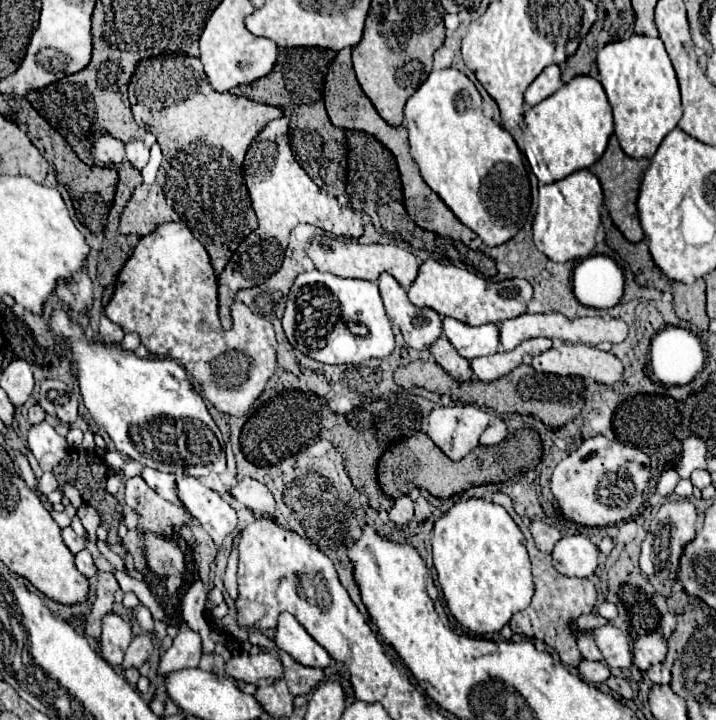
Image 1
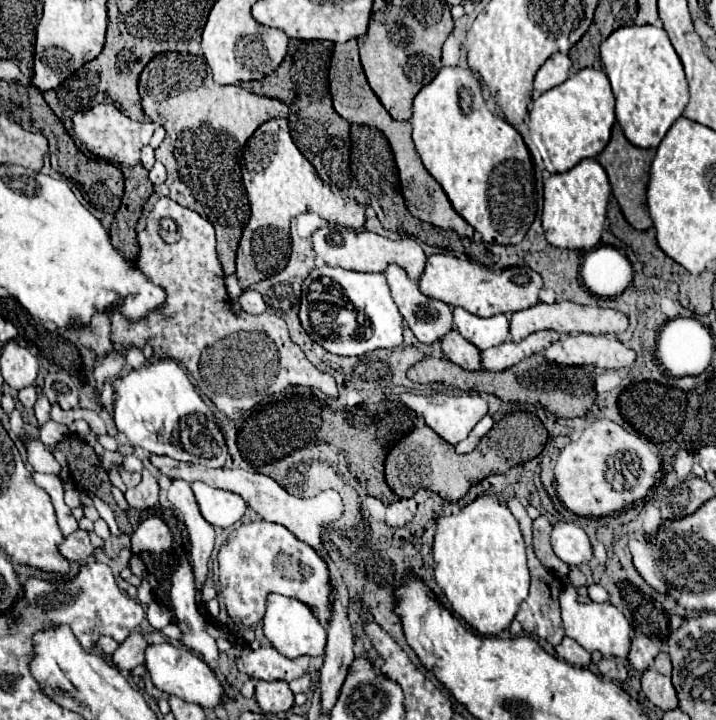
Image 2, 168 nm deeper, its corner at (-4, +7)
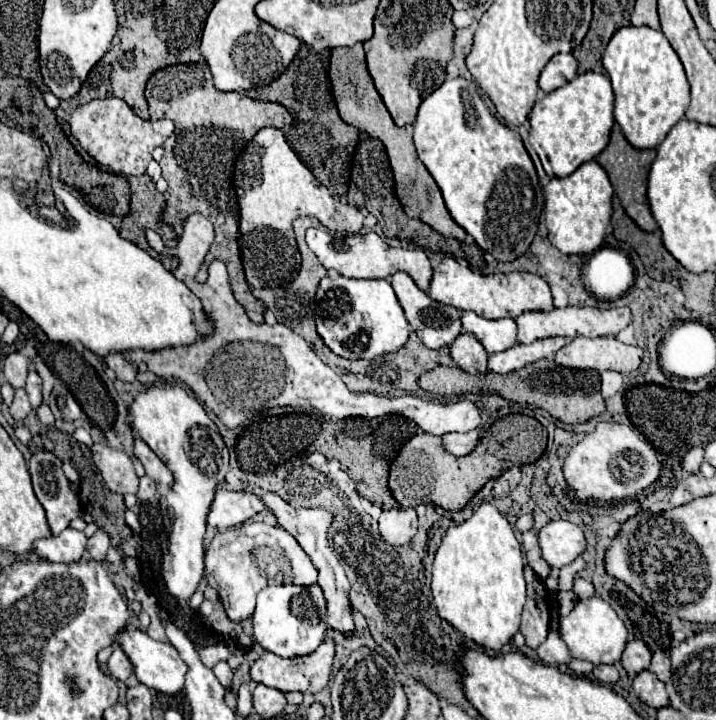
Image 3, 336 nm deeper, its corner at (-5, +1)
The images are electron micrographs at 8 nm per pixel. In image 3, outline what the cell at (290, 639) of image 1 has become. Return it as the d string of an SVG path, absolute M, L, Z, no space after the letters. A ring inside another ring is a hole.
M318 585L266 587L258 593L256 611L252 617L254 637L266 651L272 651L286 659L310 655L324 641L324 635L326 635L324 615L326 615L326 601L324 601L322 589Z

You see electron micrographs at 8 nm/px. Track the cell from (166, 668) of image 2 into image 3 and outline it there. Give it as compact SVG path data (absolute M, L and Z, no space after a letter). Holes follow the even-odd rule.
M124 629L122 633L118 633L118 643L130 657L134 665L134 673L140 683L164 695L178 695L180 691L184 691L184 675L188 673L188 667L184 667L184 661L180 659L178 651L170 643L154 641L146 635L146 631L138 631L138 629Z

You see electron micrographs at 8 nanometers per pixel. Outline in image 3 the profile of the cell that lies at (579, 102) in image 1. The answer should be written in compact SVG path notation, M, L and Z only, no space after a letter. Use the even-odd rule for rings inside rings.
M584 73L564 87L548 93L530 111L530 135L540 141L556 177L572 175L582 163L596 159L608 145L614 125L614 95L610 79L602 73Z

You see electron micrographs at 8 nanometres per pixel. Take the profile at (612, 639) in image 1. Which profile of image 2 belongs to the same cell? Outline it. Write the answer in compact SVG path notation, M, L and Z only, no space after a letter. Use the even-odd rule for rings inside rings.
M571 587L563 589L559 601L561 601L561 617L563 617L565 635L575 639L583 649L587 649L589 653L601 651L603 657L625 657L629 653L629 645L631 645L629 621L609 601L577 603L577 593Z

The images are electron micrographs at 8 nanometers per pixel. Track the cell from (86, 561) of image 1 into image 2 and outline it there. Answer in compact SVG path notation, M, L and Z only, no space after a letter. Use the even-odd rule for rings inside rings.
M73 531L71 535L65 537L65 541L59 545L59 553L69 559L69 561L77 561L77 563L83 563L83 561L89 561L91 555L93 555L93 545L89 541L89 533L87 531Z

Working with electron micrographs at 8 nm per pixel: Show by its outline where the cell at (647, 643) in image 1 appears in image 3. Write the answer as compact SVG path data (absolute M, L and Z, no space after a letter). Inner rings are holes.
M630 641L624 649L620 663L628 671L630 677L636 677L640 671L650 667L650 657L652 657L652 653L642 641Z

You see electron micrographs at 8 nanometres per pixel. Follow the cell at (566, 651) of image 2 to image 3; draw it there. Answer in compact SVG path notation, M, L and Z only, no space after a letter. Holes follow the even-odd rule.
M558 627L550 631L548 639L536 649L536 653L546 665L568 665L572 661L572 657L568 655L568 645L564 643L564 639L560 639Z

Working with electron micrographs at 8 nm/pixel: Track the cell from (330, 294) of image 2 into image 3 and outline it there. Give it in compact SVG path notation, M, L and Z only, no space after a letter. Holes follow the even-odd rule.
M324 277L316 291L316 331L324 345L346 359L374 359L398 351L408 341L408 321L390 281Z

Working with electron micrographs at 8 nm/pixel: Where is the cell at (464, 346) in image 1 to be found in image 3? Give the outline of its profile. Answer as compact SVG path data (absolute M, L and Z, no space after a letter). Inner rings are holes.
M462 311L462 327L466 333L472 333L488 355L500 353L516 345L516 323L514 319L484 319L472 311Z

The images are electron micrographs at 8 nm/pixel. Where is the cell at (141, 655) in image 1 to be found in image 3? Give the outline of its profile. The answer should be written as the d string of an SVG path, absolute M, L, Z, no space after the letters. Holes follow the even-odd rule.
M120 647L114 649L114 653L110 655L108 659L108 671L112 677L120 679L120 681L126 681L128 675L132 673L132 663L128 659L128 655L124 655L124 651Z

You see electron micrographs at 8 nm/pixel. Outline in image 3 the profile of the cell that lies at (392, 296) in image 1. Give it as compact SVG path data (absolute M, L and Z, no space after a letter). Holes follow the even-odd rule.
M394 273L390 277L390 283L394 287L394 293L406 313L406 321L410 323L410 327L414 329L414 333L422 339L422 343L428 347L428 349L440 349L444 345L450 345L462 331L460 327L460 315L454 307L448 307L448 305L442 305L434 299L430 299L422 289L416 287L416 283L412 281L412 277L408 273Z

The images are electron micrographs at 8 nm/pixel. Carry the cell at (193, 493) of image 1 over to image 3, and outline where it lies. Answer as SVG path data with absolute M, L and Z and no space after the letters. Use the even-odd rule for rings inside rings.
M218 491L214 495L212 507L208 511L208 525L216 527L218 531L226 531L244 523L246 519L254 517L262 511L262 501L252 493L238 493L238 491Z

